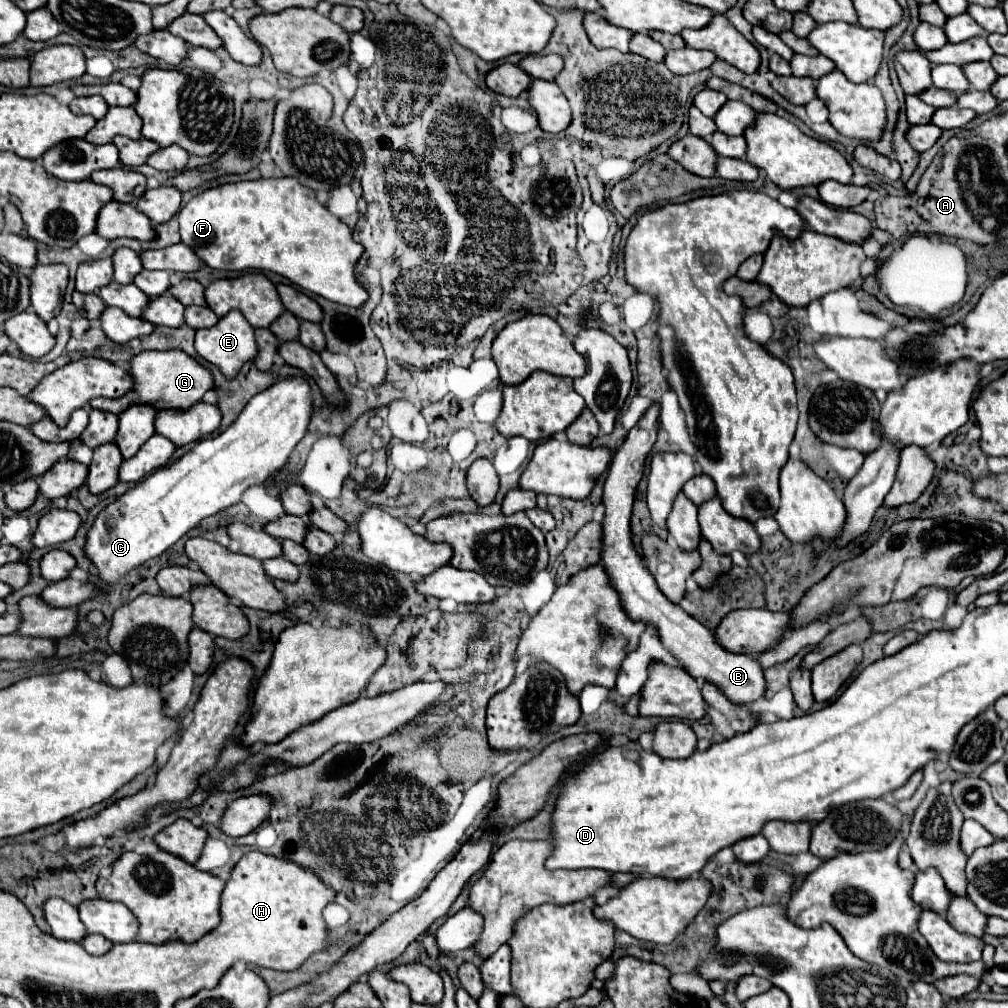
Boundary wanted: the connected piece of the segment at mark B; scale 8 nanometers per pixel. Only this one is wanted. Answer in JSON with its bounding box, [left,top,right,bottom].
[600,406,766,704]

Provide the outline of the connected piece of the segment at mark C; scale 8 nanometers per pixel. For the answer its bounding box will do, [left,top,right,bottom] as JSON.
[84,376,312,586]

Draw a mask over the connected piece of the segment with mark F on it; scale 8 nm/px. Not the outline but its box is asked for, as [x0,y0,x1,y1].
[180,178,368,306]

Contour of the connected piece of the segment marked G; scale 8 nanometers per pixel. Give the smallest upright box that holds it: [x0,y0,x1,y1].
[90,350,214,414]

